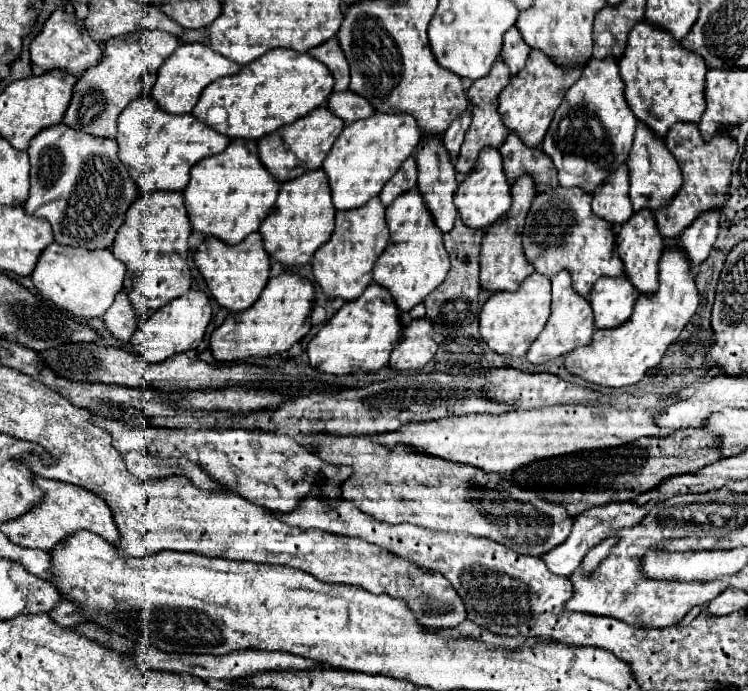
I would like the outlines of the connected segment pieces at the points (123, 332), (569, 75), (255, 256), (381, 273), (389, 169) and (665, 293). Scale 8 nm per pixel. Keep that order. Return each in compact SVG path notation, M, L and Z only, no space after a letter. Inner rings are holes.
M120 292L114 300L114 304L106 310L106 314L102 316L106 322L108 332L120 340L120 342L128 342L132 338L132 334L136 332L136 312L134 308L130 308L130 300L124 292Z
M532 50L528 54L526 68L522 72L514 74L510 78L510 84L498 96L498 114L502 116L504 126L510 132L518 134L526 146L530 146L530 148L540 146L544 140L544 134L554 118L556 108L560 106L568 88L580 78L580 72L582 72L582 68L572 68L572 70L560 68L548 56L544 56L544 52Z
M258 232L250 234L238 246L224 246L218 244L218 240L204 240L204 244L200 244L194 252L194 264L206 280L214 300L228 312L244 312L250 308L258 300L270 276L270 258L262 248L262 236L258 236Z
M416 190L398 196L386 208L386 224L390 230L390 244L374 264L374 284L382 284L394 296L394 304L400 312L408 312L442 284L450 268L448 252L444 250L442 232L432 224L432 216Z
M374 114L366 120L346 124L322 166L328 176L334 208L354 210L364 206L370 198L378 196L384 184L398 172L402 162L408 156L412 156L418 142L420 142L418 124L414 124L410 116Z
M664 250L660 258L658 282L660 282L660 288L652 298L638 296L634 304L634 312L626 324L614 330L596 330L592 344L588 344L586 348L576 348L574 352L566 354L564 358L566 370L598 386L622 388L622 386L638 384L650 368L656 368L666 348L686 328L686 324L690 322L700 302L700 296L694 284L694 272L686 268L686 260L682 260L678 252Z

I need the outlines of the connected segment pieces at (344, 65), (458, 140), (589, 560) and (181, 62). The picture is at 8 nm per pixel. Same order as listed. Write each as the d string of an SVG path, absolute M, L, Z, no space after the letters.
M330 38L326 44L320 44L318 48L312 48L308 54L330 68L330 72L332 72L332 76L336 80L336 84L334 84L336 92L348 90L350 70L348 70L348 62L344 58L344 52L342 52L342 48L338 44L338 38Z
M448 130L444 136L444 148L448 148L452 162L456 162L456 158L458 158L460 146L464 142L464 134L466 134L466 130Z
M606 538L606 540L602 540L598 546L594 546L594 548L586 554L586 560L582 560L582 566L586 568L586 572L588 572L588 570L594 570L596 564L600 564L600 562L604 560L604 556L608 554L608 550L612 548L614 542L616 542L616 538Z
M182 44L178 50L160 66L156 84L152 86L152 100L168 114L190 114L196 106L202 90L224 76L232 76L240 70L238 64L232 60L226 60L224 56L218 56L218 52L210 50L206 44Z

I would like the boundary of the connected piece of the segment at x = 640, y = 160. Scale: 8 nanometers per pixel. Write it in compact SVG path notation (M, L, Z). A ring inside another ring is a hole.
M638 122L632 152L626 164L630 168L630 200L634 212L642 208L656 212L658 208L666 206L682 186L682 172L678 168L678 162L674 160L674 156L670 156L670 152L666 152L664 140L654 136L654 132L650 132L650 128L646 128L642 122Z

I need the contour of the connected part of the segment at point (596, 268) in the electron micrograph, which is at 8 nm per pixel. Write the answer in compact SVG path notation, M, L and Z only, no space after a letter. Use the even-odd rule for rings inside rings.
M556 188L552 192L536 194L536 198L528 210L528 216L526 216L526 226L522 230L524 256L536 268L536 272L546 278L554 278L562 270L570 272L572 288L584 298L590 294L590 290L598 278L624 274L622 260L618 260L618 252L614 248L614 232L610 234L610 224L606 224L606 220L592 214L590 200L592 200L592 196L582 192L582 188Z

